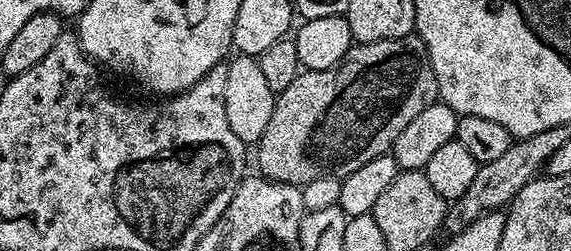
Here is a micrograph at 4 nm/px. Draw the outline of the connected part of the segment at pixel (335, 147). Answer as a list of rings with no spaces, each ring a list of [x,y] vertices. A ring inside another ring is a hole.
[[[410,35],[399,39],[383,39],[366,45],[354,43],[336,69],[304,70],[298,73],[297,78],[289,84],[287,91],[276,94],[271,111],[271,120],[267,122],[267,131],[263,131],[263,135],[255,142],[255,149],[257,149],[256,172],[268,181],[278,181],[284,185],[296,185],[298,187],[323,173],[330,173],[332,177],[346,177],[351,175],[351,171],[359,171],[359,167],[363,167],[363,163],[371,163],[371,159],[386,156],[392,150],[395,139],[399,139],[401,132],[406,129],[407,123],[411,123],[411,119],[416,119],[422,111],[427,111],[427,107],[431,107],[436,100],[438,100],[438,95],[435,71],[431,71],[427,47],[421,37]]]

